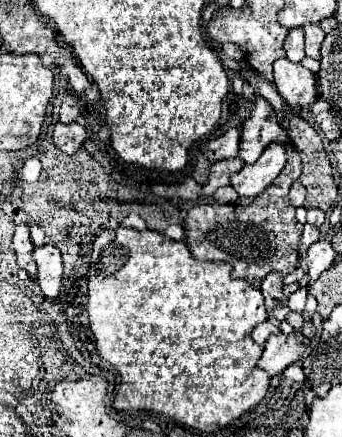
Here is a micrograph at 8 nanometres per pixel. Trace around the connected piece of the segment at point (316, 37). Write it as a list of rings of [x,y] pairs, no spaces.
[[[303,25],[301,29],[305,29],[305,53],[307,57],[313,57],[313,59],[319,59],[321,53],[321,41],[325,39],[325,33],[319,25]]]

